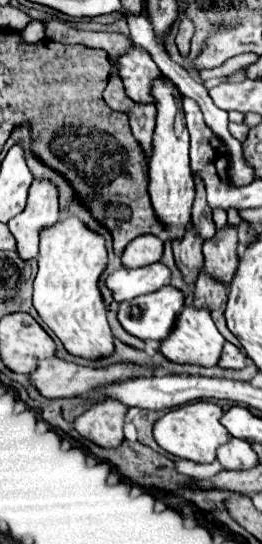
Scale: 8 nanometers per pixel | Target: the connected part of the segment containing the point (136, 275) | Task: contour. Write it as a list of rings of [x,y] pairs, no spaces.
[[[157,262],[157,264],[135,268],[135,270],[119,268],[107,276],[105,286],[111,290],[115,302],[123,302],[123,300],[133,300],[135,296],[155,292],[157,288],[167,286],[169,276],[171,276],[169,268]]]

